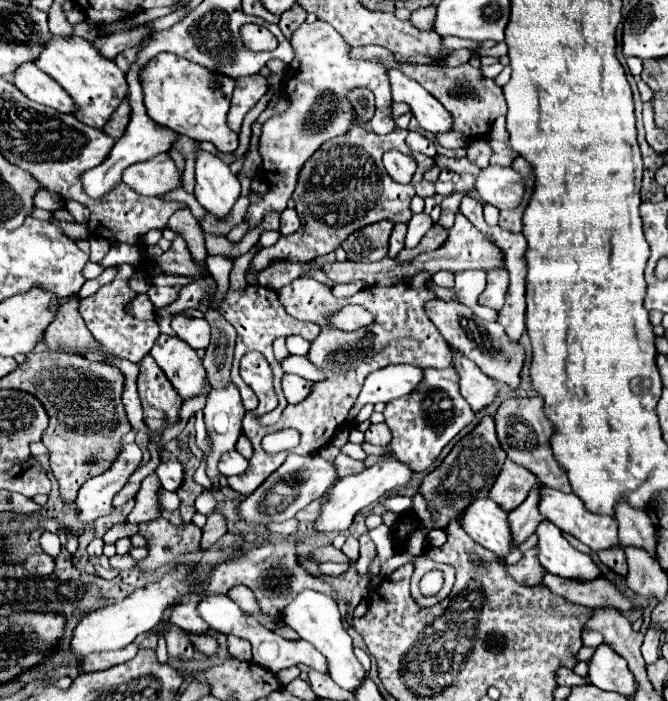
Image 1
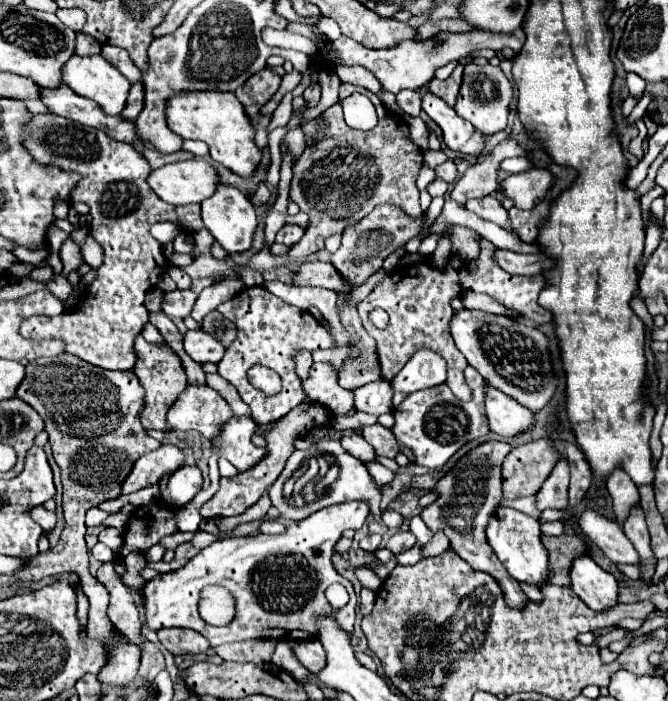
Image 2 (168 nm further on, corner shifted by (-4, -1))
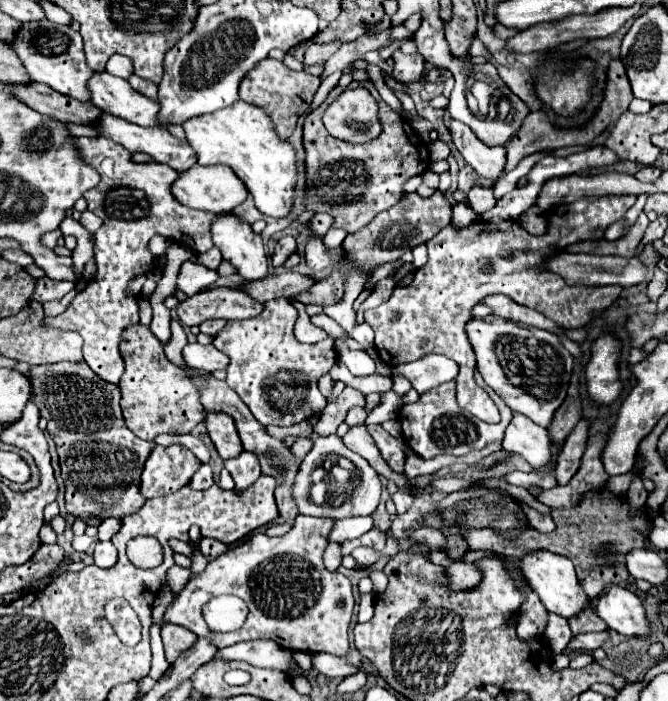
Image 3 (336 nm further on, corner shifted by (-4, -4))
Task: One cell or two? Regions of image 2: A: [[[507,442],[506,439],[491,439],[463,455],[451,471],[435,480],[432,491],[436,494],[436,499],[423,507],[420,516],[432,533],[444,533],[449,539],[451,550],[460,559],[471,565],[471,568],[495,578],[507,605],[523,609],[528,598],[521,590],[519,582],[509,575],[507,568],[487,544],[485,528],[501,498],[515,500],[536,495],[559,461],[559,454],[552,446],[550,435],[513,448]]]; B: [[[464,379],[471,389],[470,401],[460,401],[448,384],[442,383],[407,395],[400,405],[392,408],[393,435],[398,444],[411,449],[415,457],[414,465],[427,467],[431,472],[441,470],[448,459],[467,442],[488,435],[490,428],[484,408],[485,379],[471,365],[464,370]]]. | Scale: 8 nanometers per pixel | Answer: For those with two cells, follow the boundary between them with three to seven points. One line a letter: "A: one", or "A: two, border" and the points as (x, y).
A: two, border (512, 448), (504, 457), (501, 465), (502, 497)
B: one

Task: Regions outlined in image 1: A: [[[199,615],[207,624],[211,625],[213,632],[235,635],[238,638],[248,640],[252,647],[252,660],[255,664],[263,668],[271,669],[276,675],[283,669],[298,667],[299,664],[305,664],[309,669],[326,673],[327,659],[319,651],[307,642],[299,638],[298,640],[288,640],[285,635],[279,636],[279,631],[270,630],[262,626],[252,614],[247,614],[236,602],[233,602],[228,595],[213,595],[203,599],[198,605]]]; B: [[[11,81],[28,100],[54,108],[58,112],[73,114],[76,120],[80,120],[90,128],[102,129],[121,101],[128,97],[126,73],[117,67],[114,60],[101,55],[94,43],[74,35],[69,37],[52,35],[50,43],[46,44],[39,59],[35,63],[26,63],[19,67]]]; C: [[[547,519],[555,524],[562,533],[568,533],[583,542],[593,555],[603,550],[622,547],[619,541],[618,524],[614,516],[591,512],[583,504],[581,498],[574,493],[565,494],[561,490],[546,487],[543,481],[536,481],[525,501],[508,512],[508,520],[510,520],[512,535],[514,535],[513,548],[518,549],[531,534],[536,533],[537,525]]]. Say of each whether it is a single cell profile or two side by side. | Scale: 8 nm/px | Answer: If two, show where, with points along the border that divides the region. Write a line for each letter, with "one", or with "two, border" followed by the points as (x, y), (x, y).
A: one
B: two, border (33, 63), (53, 78), (71, 97), (77, 105), (74, 115)
C: two, border (545, 487), (541, 491), (538, 509), (547, 518)

